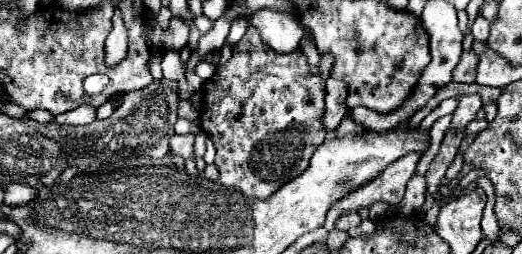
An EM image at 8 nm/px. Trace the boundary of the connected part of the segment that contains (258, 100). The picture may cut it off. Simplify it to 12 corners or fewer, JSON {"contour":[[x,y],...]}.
{"contour":[[251,26],[203,84],[219,182],[265,200],[325,138],[325,80]]}

